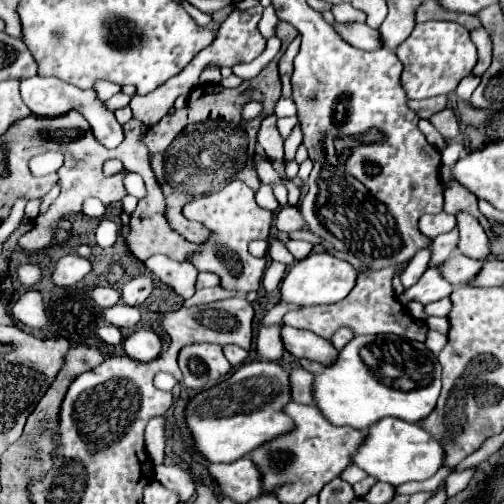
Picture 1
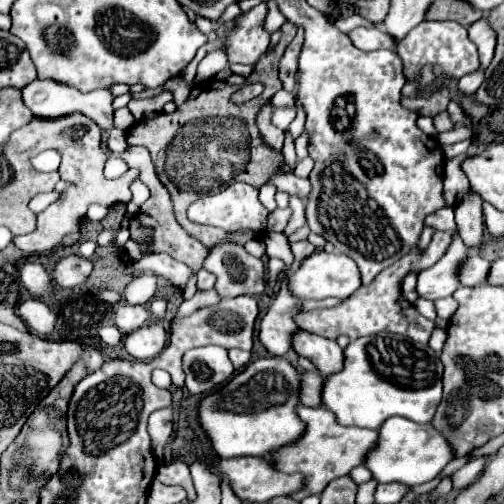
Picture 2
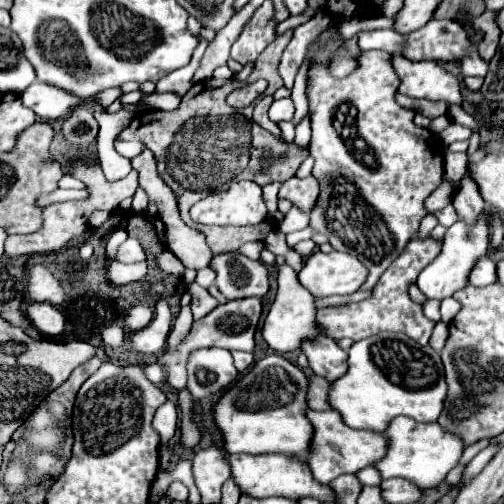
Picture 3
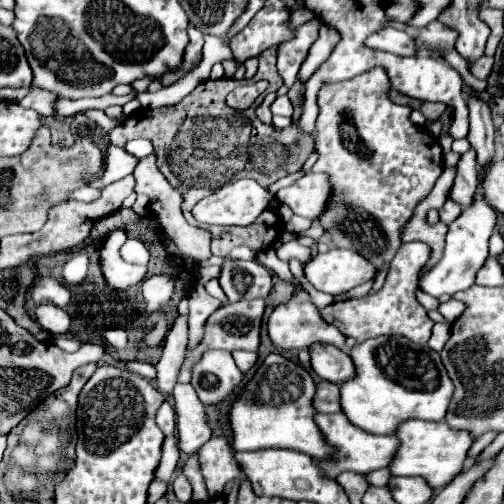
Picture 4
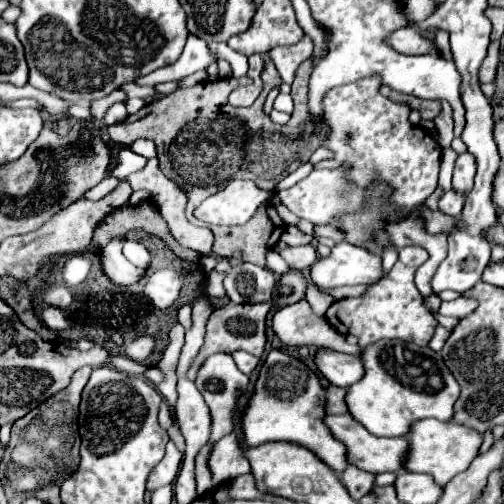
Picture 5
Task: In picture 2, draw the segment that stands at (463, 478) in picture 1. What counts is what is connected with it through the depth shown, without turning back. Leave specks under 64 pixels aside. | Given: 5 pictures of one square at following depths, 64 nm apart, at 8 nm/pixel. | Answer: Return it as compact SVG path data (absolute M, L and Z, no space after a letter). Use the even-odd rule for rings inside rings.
M478 458L478 460L472 460L466 466L462 466L458 472L454 472L450 476L452 478L452 490L460 492L460 488L470 486L478 478L478 474L484 470L484 464L486 464L486 458Z

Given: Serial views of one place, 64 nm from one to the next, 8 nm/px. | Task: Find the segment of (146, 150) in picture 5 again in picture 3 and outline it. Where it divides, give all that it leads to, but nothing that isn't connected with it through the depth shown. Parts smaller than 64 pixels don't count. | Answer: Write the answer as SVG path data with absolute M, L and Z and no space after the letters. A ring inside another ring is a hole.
M120 140L114 142L114 148L116 148L116 152L120 152L126 158L134 158L136 154L140 154L144 150L144 146L138 142L120 142Z

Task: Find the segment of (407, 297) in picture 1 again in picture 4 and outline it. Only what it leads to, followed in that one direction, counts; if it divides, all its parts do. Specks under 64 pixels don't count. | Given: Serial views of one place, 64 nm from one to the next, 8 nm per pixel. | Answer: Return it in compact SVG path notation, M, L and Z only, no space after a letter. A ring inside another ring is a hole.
M478 190L476 200L470 208L466 208L450 226L448 226L448 234L446 234L446 248L444 248L444 256L440 258L440 262L436 266L432 266L428 272L424 272L420 276L420 290L440 298L444 294L454 294L460 290L466 290L474 284L474 276L476 272L482 268L484 260L488 258L488 238L496 228L496 212L494 208L484 200L482 190Z

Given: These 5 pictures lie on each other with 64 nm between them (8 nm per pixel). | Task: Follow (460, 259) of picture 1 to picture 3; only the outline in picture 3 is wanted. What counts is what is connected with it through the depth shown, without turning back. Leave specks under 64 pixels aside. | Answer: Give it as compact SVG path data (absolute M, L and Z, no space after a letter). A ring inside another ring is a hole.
M480 258L476 262L476 268L472 268L472 276L468 276L468 284L472 286L488 286L496 282L496 262L490 258Z

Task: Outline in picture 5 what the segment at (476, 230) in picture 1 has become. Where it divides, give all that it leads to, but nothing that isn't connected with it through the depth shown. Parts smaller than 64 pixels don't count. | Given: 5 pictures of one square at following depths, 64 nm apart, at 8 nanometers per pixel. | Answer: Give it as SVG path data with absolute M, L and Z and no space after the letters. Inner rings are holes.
M464 152L456 158L456 168L454 168L454 180L452 180L452 188L454 192L466 196L472 188L472 180L476 176L476 160L470 152Z

